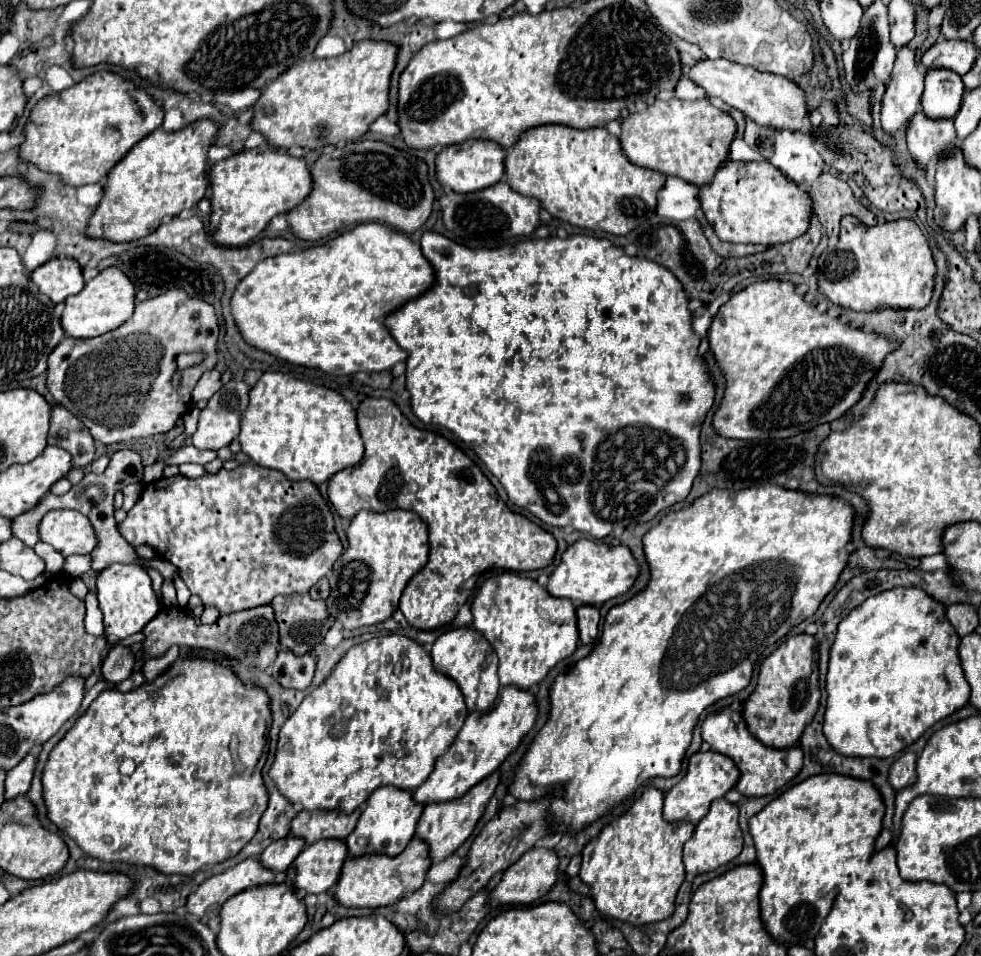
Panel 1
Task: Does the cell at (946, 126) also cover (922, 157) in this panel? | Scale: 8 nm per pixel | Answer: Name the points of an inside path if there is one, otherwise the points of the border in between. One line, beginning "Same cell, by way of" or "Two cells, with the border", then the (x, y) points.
Same cell, by way of (941, 140)

